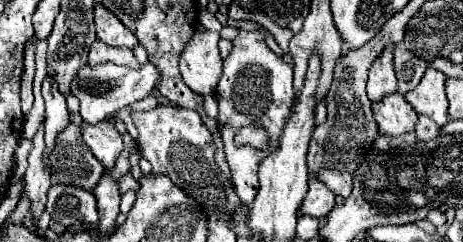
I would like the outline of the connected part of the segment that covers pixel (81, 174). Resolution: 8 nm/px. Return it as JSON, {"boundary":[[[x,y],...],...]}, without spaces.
{"boundary":[[[69,124],[59,134],[59,144],[55,144],[55,152],[51,152],[51,168],[57,182],[73,184],[85,190],[93,190],[105,174],[101,162],[85,146],[81,128],[75,124]]]}

